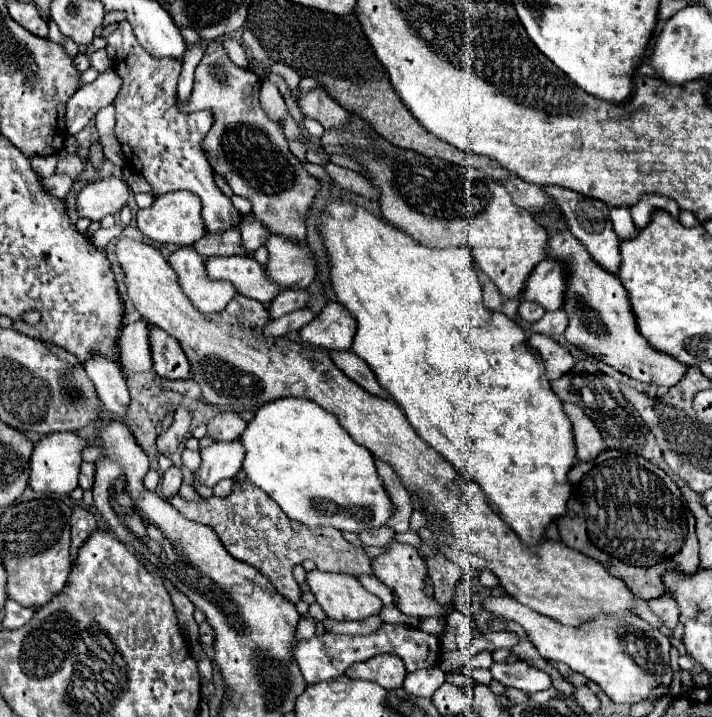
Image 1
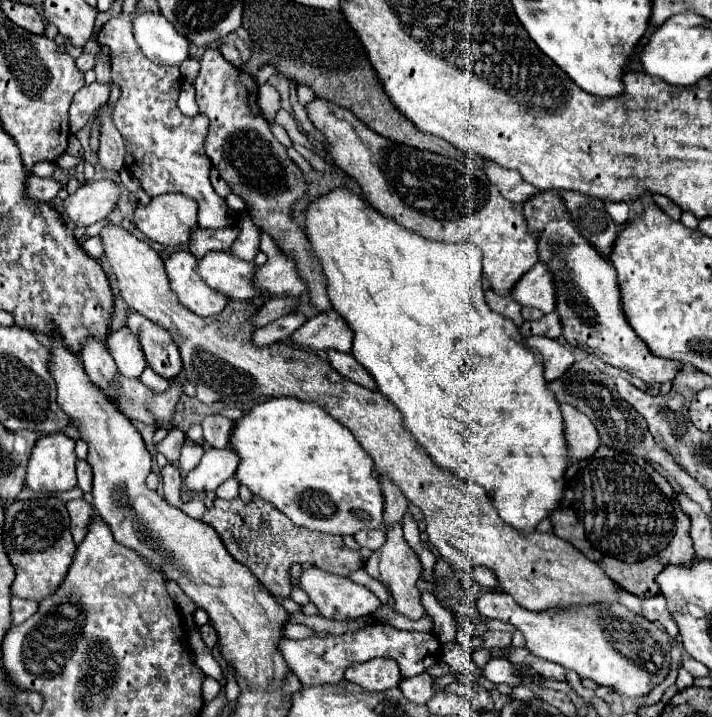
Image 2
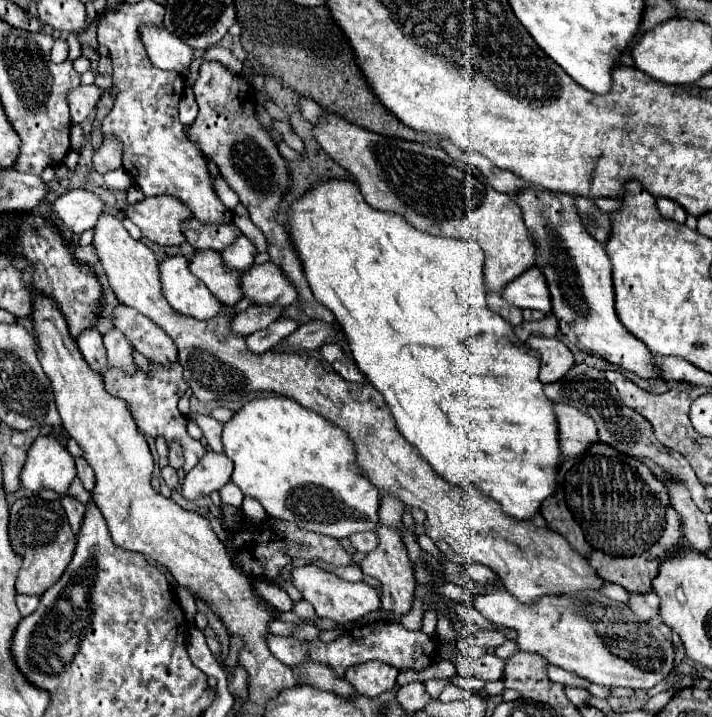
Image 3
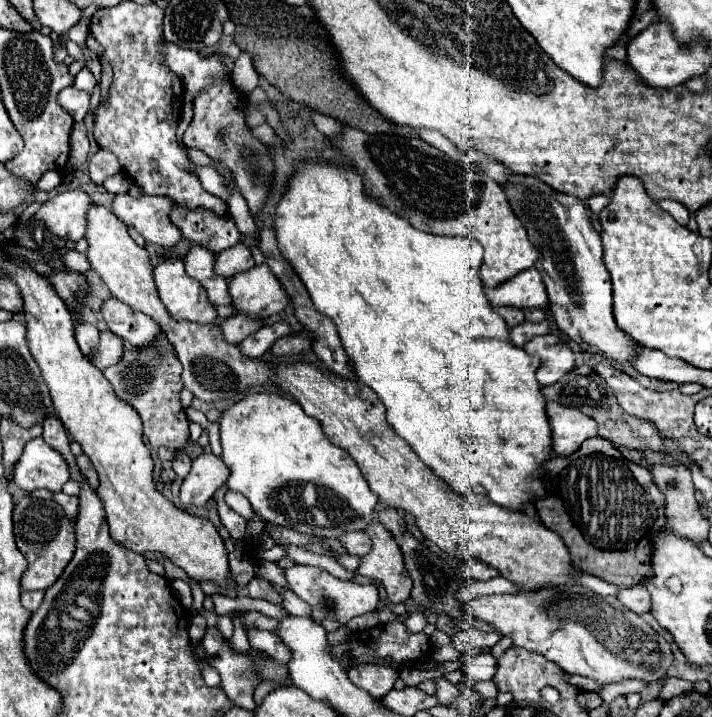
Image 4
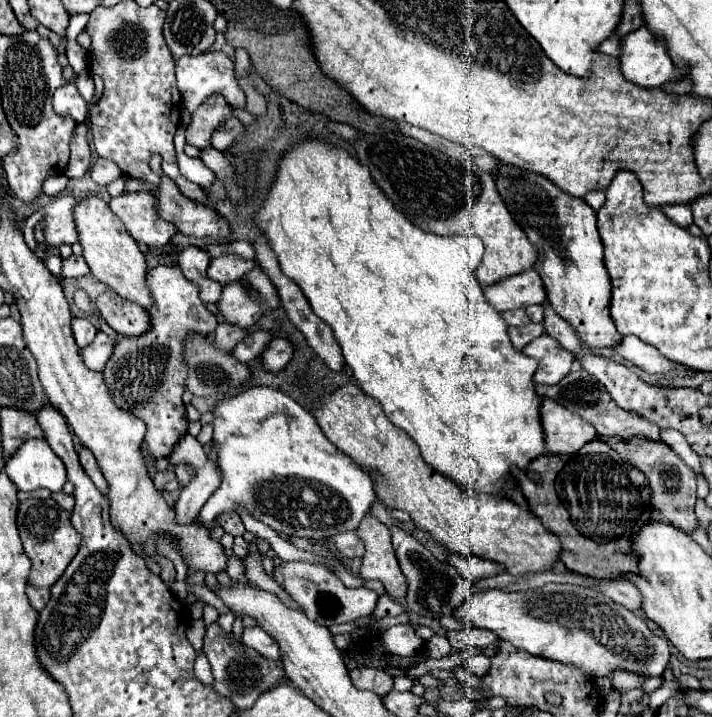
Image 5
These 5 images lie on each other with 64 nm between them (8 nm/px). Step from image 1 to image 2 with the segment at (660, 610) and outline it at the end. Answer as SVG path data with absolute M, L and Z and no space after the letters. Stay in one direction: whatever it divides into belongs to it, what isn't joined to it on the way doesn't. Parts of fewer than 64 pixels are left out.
M658 594L658 596L652 596L652 598L644 598L642 602L644 602L644 618L660 622L666 628L666 632L674 638L678 634L678 624L672 618L672 614L666 606L666 600Z

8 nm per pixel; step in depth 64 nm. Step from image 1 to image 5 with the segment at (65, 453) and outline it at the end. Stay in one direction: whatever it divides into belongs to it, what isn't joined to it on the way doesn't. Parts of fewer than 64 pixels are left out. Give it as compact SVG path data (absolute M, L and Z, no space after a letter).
M44 438L26 440L20 452L16 452L12 460L6 460L6 474L16 488L24 492L38 488L60 492L68 480L62 460L52 452L52 448L48 448Z

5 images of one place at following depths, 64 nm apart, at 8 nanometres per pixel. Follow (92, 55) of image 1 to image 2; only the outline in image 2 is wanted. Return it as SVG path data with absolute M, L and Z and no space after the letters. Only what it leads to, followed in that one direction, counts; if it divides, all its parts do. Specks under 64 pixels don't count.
M98 54L98 56L94 56L94 58L96 58L96 64L94 64L96 80L100 80L100 82L110 82L110 56Z

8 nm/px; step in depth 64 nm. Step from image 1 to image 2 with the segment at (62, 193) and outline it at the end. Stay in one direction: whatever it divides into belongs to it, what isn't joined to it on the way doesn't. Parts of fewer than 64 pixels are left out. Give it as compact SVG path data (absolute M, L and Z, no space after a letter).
M30 176L30 188L26 190L26 196L30 194L32 202L42 202L42 200L52 200L60 194L60 190L64 188L62 182L58 182L56 178L38 178L38 176Z

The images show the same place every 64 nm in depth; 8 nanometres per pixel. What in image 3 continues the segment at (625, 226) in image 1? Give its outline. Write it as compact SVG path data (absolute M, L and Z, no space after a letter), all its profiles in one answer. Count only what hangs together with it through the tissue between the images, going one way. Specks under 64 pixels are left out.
M596 198L596 206L604 208L604 212L612 214L612 212L616 212L616 210L622 208L622 202L618 198Z

